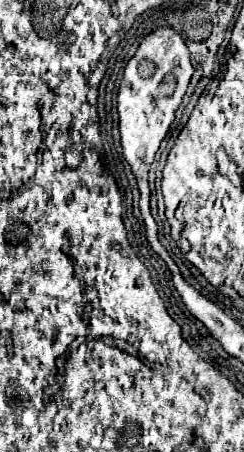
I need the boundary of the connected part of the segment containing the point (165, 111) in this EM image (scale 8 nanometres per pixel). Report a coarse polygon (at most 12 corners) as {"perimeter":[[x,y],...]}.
{"perimeter":[[170,27],[128,61],[120,143],[150,215],[148,171],[192,79]]}

